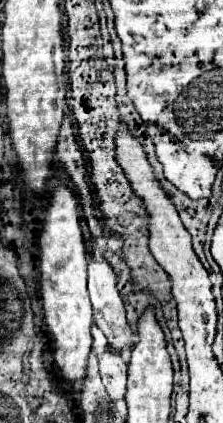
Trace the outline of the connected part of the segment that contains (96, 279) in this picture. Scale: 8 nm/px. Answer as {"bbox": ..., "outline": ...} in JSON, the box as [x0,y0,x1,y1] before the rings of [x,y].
{"bbox":[87,239,131,349],"outline":[[[93,239],[87,241],[87,275],[89,275],[89,297],[91,297],[91,305],[93,305],[99,329],[105,333],[111,347],[125,349],[127,343],[129,343],[131,329],[127,327],[125,307],[123,307],[121,295],[119,295],[119,289],[117,289],[117,273],[113,271],[109,261],[101,253],[95,251],[95,241]]]}

